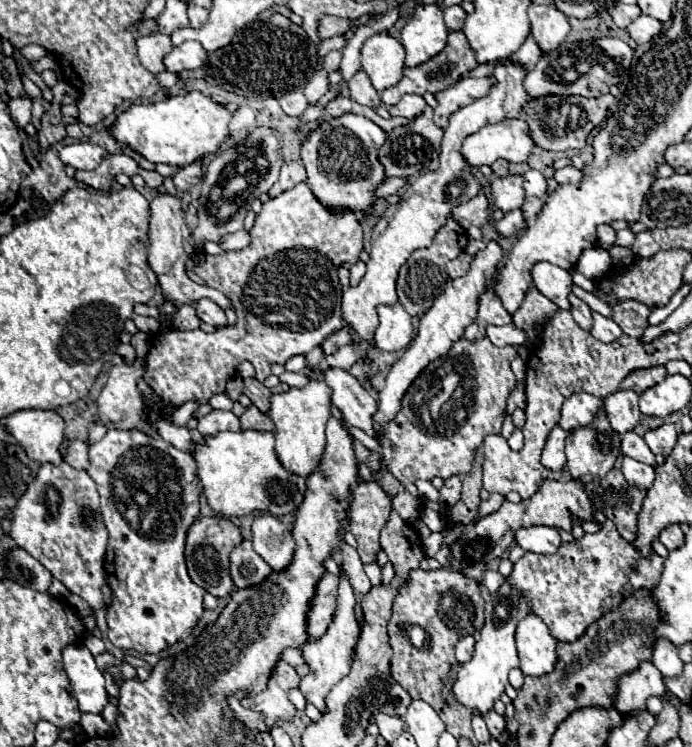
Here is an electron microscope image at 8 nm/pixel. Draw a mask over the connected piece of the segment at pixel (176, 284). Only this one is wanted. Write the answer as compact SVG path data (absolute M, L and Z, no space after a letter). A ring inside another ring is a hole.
M158 192L152 202L150 202L150 228L148 228L148 236L150 236L150 246L148 246L148 262L150 268L156 272L158 282L162 286L162 292L166 296L166 302L162 304L164 314L168 314L170 318L176 312L176 306L182 304L194 304L200 298L210 296L210 300L214 300L218 306L222 308L230 308L230 300L214 290L208 288L204 284L196 284L186 276L186 260L192 256L194 248L190 244L190 230L184 222L184 210L182 210L182 200L168 194L168 192ZM176 304L176 306L174 306Z

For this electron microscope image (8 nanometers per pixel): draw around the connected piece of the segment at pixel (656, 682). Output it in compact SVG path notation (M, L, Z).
M640 662L632 672L622 674L616 680L614 710L626 714L634 708L646 708L648 696L664 696L664 680L652 662Z

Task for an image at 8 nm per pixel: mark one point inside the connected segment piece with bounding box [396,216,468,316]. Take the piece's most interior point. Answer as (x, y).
(421, 279)

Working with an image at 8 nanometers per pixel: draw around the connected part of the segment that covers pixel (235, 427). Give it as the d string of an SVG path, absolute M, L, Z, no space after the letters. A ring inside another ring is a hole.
M212 410L208 416L200 418L198 430L202 436L212 436L214 432L222 432L222 430L240 432L240 422L238 422L238 416L234 416L232 412Z

